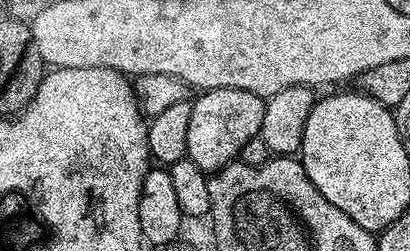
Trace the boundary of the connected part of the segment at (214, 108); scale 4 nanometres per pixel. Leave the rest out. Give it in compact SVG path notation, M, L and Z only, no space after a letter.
M238 88L205 90L199 97L200 99L192 102L190 128L186 131L186 148L188 149L186 157L205 172L219 172L239 159L240 149L246 145L246 140L260 137L265 99L254 92L246 92Z

